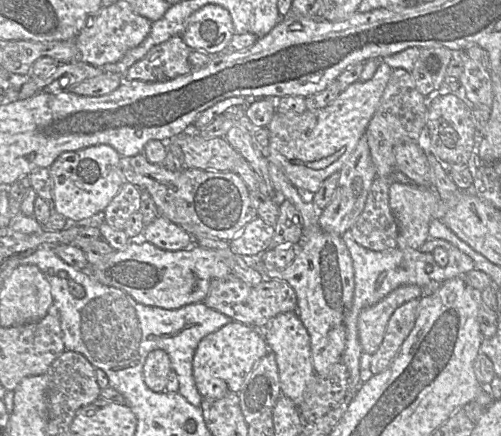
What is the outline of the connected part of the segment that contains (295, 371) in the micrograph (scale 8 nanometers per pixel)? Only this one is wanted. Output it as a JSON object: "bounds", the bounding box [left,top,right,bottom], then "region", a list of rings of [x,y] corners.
{"bounds":[256,311,315,406],"region":[[[291,311],[276,315],[265,325],[264,328],[256,328],[256,329],[259,329],[260,332],[263,334],[270,352],[275,356],[278,367],[282,396],[288,397],[296,405],[299,406],[304,397],[306,386],[308,385],[309,381],[315,374],[311,358],[310,336],[305,326],[298,317],[297,313],[295,311]]]}

